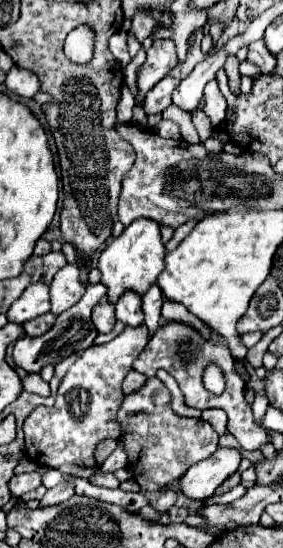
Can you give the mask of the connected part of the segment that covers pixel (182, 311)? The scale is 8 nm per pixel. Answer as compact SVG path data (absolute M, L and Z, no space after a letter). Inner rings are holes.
M163 300L162 317L166 320L166 322L176 321L196 328L204 340L210 340L210 333L207 326L192 313L188 312L184 306L170 306L170 302L168 302L168 300ZM170 316L172 316L172 318L170 318Z

